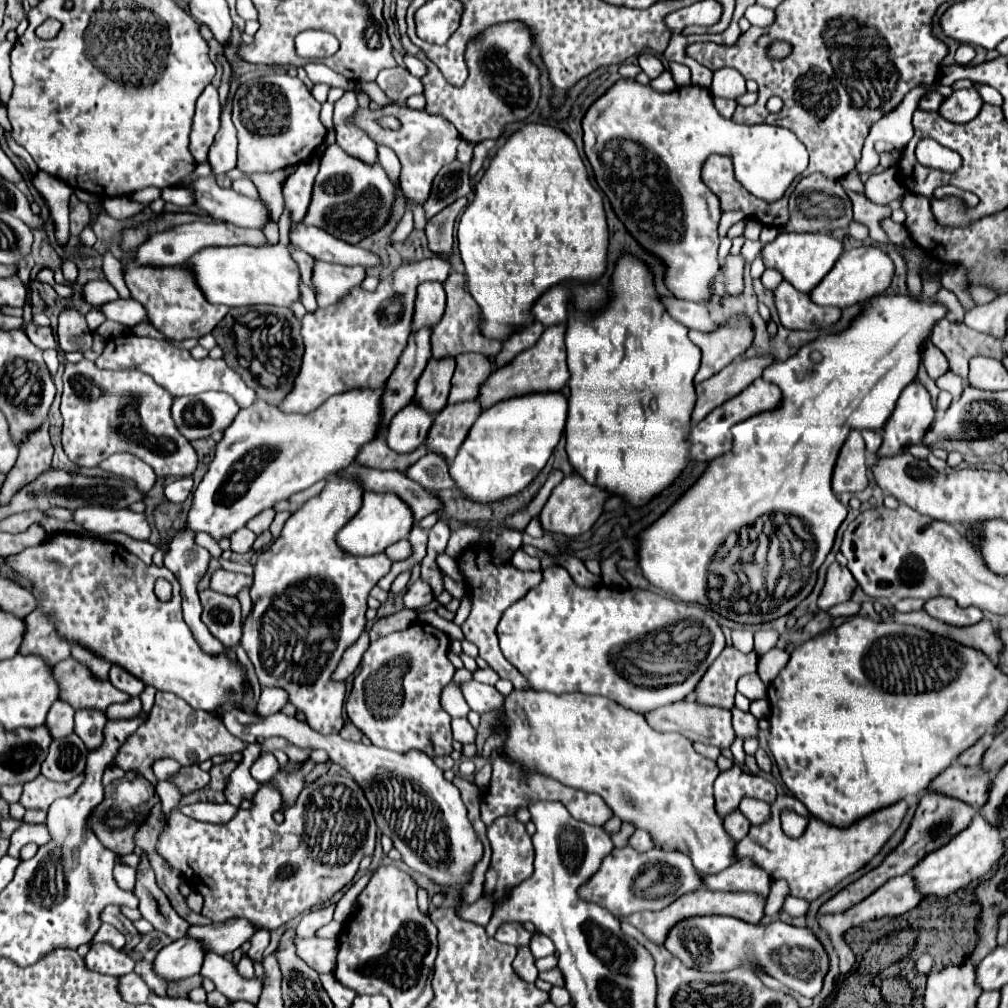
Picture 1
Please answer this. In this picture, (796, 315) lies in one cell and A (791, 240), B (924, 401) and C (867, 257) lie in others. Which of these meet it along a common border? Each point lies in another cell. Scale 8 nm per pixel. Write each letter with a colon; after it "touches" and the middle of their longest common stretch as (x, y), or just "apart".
A: touches (794, 287)
B: apart
C: touches (823, 305)

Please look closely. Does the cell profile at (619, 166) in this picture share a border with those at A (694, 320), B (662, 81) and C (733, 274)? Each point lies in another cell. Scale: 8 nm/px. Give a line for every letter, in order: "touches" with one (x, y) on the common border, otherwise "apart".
A: touches (689, 300)
B: touches (661, 91)
C: touches (719, 272)

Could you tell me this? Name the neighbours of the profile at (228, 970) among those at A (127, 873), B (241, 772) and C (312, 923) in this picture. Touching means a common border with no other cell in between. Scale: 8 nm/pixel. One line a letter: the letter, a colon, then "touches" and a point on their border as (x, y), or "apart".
A: apart
B: apart
C: apart

